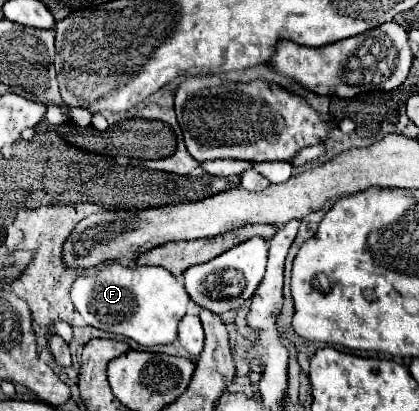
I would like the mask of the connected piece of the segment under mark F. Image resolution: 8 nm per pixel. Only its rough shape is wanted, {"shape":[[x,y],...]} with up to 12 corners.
{"shape":[[109,262],[71,284],[99,330],[145,348],[177,338],[189,298],[159,266]]}

